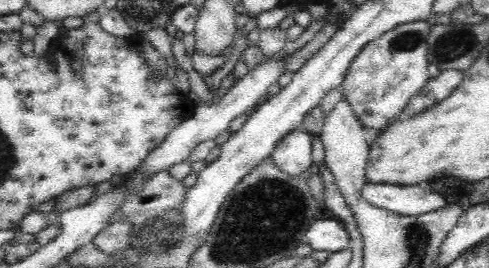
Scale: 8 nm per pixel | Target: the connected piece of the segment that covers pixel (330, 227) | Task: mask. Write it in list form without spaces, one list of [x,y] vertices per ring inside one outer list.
[[[330,217],[314,221],[308,229],[307,244],[313,252],[338,252],[347,248],[349,234],[338,218]]]

